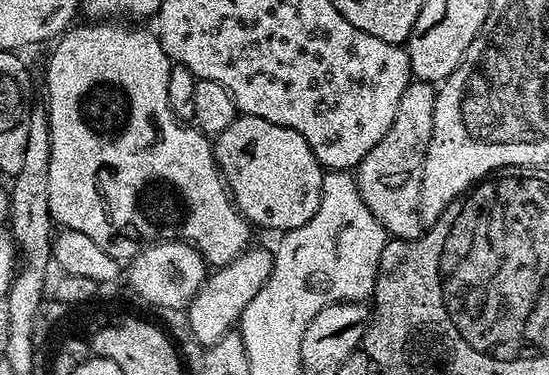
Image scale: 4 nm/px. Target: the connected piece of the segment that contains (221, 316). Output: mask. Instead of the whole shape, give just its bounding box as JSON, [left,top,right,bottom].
[187,247,273,347]

